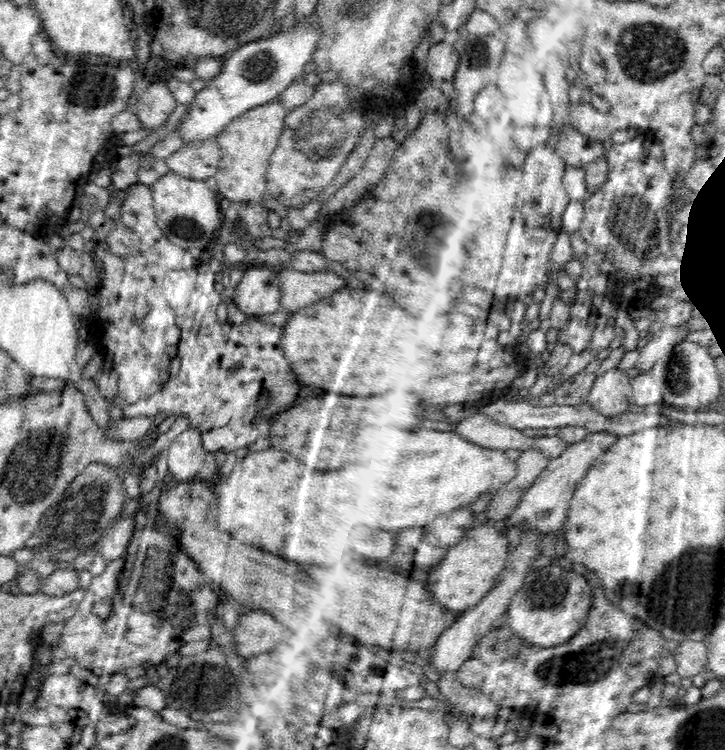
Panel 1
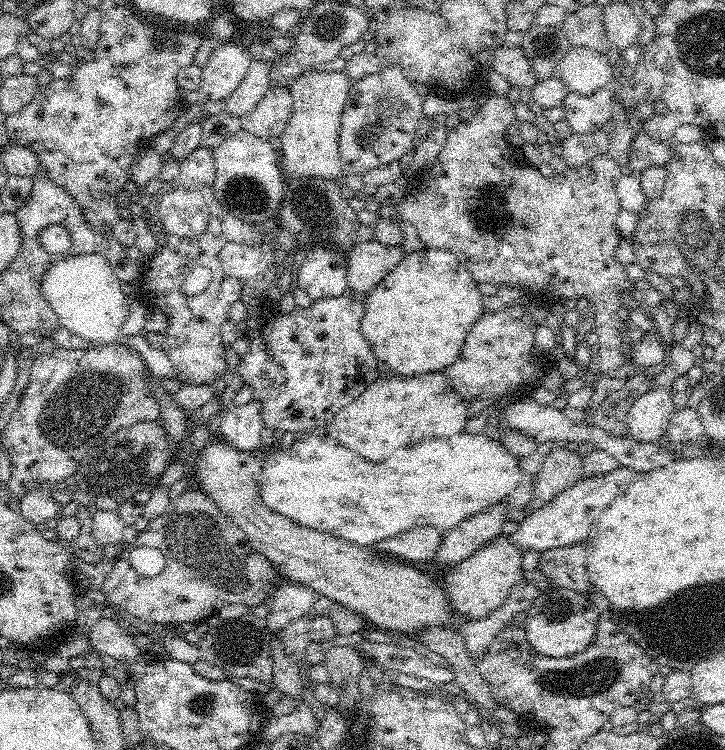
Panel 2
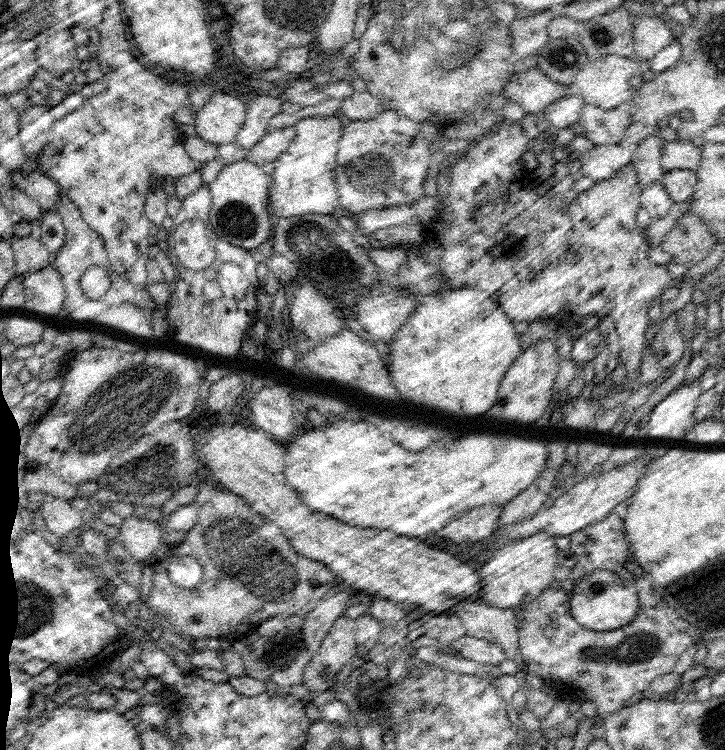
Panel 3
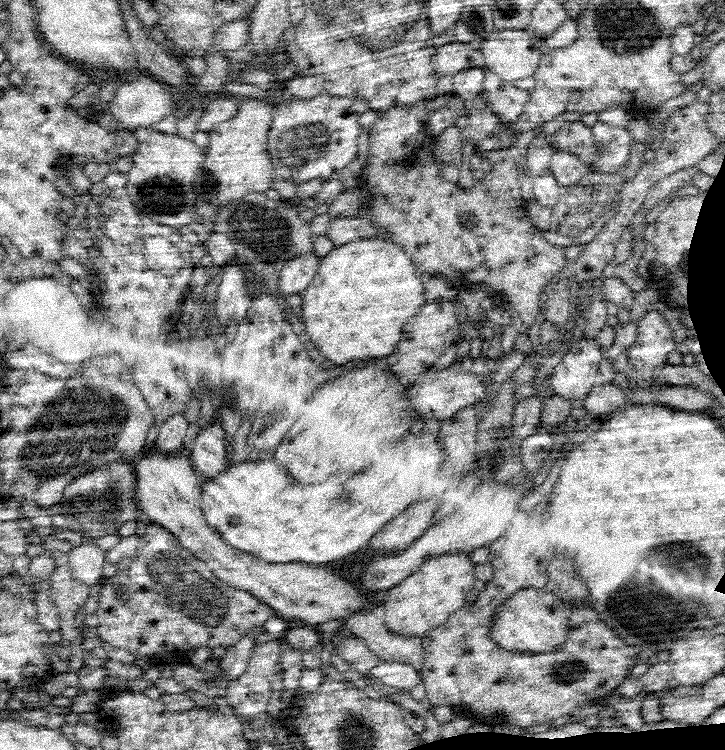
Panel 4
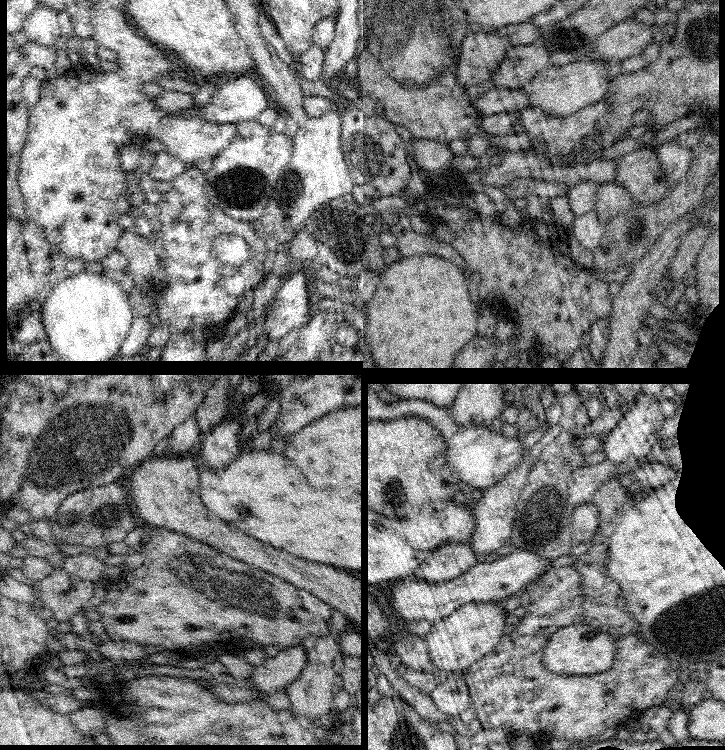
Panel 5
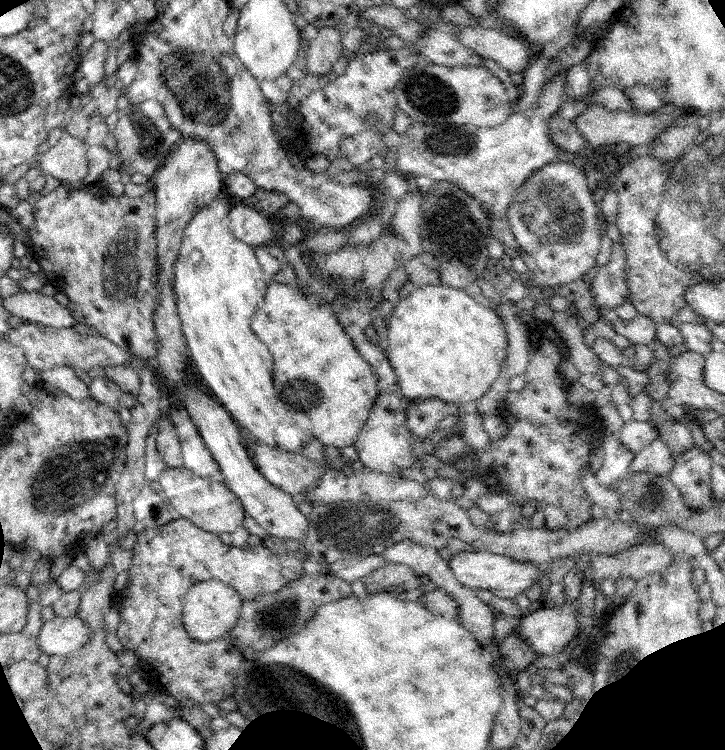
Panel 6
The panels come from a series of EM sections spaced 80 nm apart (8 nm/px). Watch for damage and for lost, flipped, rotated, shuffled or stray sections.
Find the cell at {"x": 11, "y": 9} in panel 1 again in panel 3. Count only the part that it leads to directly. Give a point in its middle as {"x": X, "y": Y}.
{"x": 86, "y": 8}

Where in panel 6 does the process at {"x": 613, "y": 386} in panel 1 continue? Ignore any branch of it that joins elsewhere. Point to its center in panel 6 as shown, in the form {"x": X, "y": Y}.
{"x": 508, "y": 579}

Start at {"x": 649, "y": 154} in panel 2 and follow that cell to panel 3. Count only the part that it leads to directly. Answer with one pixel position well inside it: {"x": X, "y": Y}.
{"x": 678, "y": 155}

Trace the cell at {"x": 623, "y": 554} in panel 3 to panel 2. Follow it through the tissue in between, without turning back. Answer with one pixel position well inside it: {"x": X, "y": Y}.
{"x": 569, "y": 699}

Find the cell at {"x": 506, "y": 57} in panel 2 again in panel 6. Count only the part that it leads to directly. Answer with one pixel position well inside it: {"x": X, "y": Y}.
{"x": 698, "y": 338}

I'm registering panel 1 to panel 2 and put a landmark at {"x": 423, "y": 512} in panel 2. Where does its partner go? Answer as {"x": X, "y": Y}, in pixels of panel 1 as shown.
{"x": 383, "y": 503}

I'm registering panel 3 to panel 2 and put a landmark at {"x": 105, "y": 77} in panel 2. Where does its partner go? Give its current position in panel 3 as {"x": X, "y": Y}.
{"x": 115, "y": 110}

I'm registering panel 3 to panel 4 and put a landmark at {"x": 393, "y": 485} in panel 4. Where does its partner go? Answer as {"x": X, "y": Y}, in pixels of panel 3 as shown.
{"x": 476, "y": 472}

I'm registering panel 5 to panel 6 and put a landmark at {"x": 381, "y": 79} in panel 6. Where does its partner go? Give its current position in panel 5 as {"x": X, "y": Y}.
{"x": 197, "y": 218}

